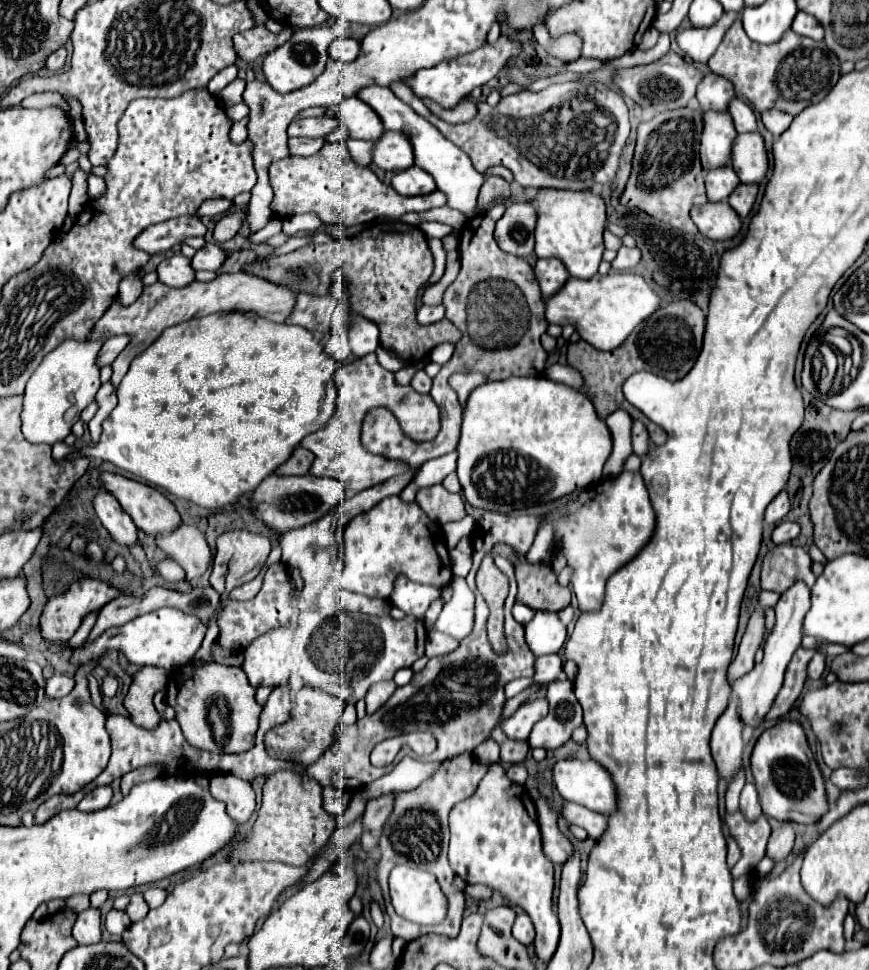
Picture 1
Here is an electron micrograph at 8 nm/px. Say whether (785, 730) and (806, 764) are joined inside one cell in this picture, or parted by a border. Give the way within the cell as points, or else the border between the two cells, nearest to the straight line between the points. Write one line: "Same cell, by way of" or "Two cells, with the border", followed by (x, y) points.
Same cell, by way of (792, 747)

